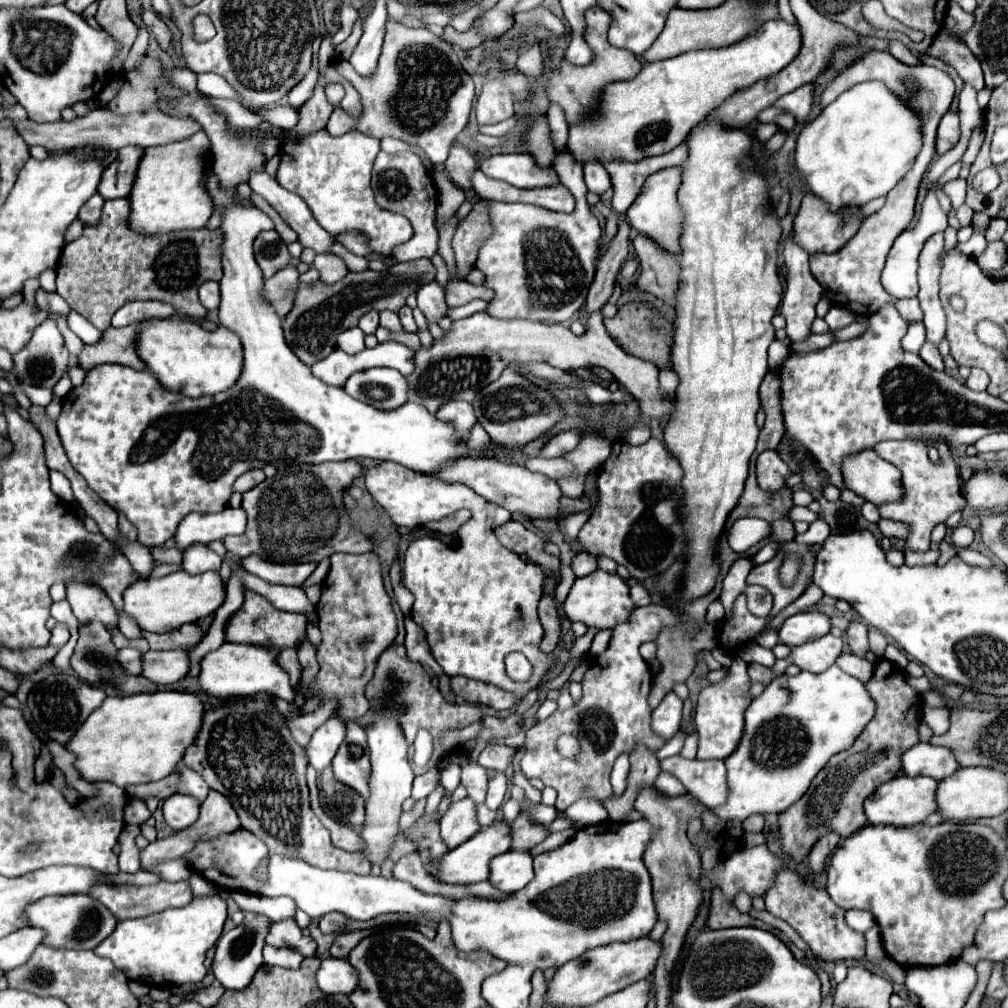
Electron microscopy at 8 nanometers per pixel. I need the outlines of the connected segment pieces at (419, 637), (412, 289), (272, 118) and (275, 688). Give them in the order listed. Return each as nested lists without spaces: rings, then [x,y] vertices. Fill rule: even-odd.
[[[406,617],[404,625],[406,625],[404,647],[406,647],[406,653],[410,655],[410,659],[414,659],[416,663],[422,663],[422,665],[432,668],[437,676],[444,674],[440,665],[438,665],[438,663],[434,661],[434,657],[430,655],[430,649],[428,649],[428,643],[426,637],[424,637],[422,627],[418,627],[410,617]]]
[[[416,259],[408,263],[394,263],[386,271],[362,271],[362,273],[348,273],[342,281],[334,285],[326,285],[318,281],[316,285],[300,283],[296,293],[294,309],[284,319],[284,335],[290,349],[296,357],[306,363],[314,365],[322,361],[336,349],[336,337],[358,325],[358,319],[368,311],[400,311],[406,305],[406,297],[416,293],[424,283],[432,283],[436,279],[436,269],[430,259]]]
[[[276,105],[276,107],[262,107],[258,111],[252,111],[258,115],[266,115],[266,121],[278,129],[292,129],[298,123],[298,111],[292,107],[284,107],[284,105]]]
[[[224,641],[216,651],[210,651],[202,663],[200,663],[200,687],[216,697],[226,695],[256,695],[256,693],[270,693],[280,699],[286,699],[288,703],[294,701],[292,685],[278,667],[278,649],[264,647],[264,645],[246,645],[246,643],[228,643]]]

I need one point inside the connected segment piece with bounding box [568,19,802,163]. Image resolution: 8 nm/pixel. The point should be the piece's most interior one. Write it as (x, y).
(656, 111)

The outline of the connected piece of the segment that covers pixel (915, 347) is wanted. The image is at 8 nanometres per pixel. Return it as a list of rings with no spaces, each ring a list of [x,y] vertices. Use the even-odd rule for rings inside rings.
[[[912,323],[912,325],[908,327],[908,333],[906,333],[904,339],[902,339],[902,347],[904,347],[906,351],[918,353],[924,341],[926,341],[926,333],[924,333],[922,323]]]

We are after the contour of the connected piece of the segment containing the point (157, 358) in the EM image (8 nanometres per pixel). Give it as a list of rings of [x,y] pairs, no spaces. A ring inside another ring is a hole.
[[[172,315],[166,319],[146,319],[140,321],[134,345],[138,357],[146,363],[148,371],[162,381],[162,387],[186,397],[222,393],[232,387],[242,373],[242,343],[238,335],[224,325],[218,325],[214,331],[206,331],[190,317]]]

